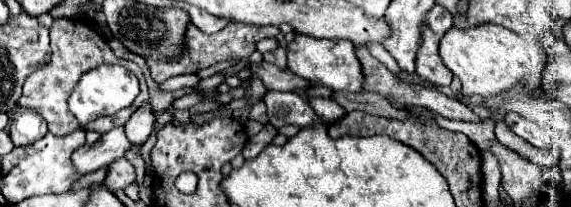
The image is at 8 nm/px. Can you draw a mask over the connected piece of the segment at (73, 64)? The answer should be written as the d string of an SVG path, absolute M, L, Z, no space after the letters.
M55 19L53 25L51 25L51 47L53 47L53 55L51 55L51 61L41 67L39 71L35 71L33 75L29 75L29 79L25 79L23 83L23 95L19 99L19 105L21 107L29 107L29 109L35 109L49 125L49 133L61 137L61 135L67 135L71 131L75 131L79 127L77 119L73 119L73 113L69 111L67 107L67 99L73 91L73 87L77 85L77 81L81 79L81 75L93 67L99 67L103 63L117 63L117 65L125 65L129 71L133 71L137 77L139 77L139 83L141 83L141 93L139 97L127 107L127 109L121 109L117 111L117 115L109 115L109 117L101 117L101 119L95 119L93 123L87 123L87 131L97 131L97 133L107 133L111 131L113 127L119 127L119 125L125 125L127 119L131 117L131 113L145 101L149 101L149 93L147 93L147 83L145 83L145 77L141 73L141 69L131 63L131 61L123 61L123 59L117 59L111 51L111 47L107 45L107 41L101 37L101 33L93 27L93 21L75 21L75 19Z

